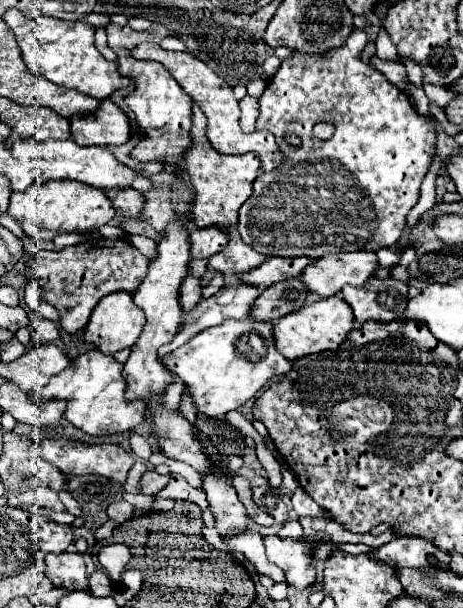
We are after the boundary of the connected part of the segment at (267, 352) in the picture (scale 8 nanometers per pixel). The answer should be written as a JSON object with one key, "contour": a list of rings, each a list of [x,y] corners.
{"contour":[[[226,319],[222,325],[200,331],[190,343],[168,353],[164,363],[188,385],[200,413],[224,421],[222,417],[228,411],[238,409],[268,381],[292,369],[292,363],[276,349],[272,327],[272,323],[256,319]]]}

